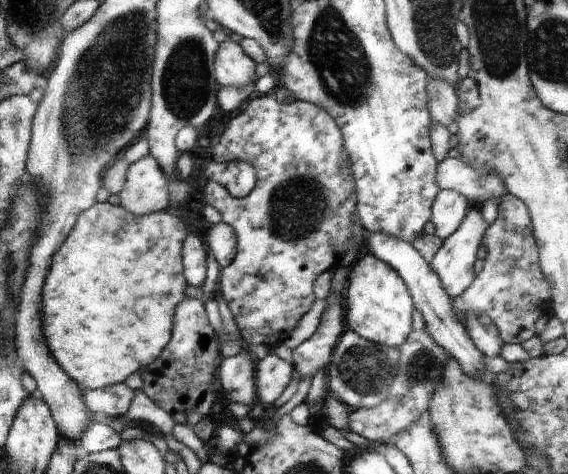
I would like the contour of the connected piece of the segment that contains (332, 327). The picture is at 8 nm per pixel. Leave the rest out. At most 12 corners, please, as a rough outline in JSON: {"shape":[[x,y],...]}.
{"shape":[[333,291],[314,334],[292,349],[302,379],[326,371],[345,329]]}

